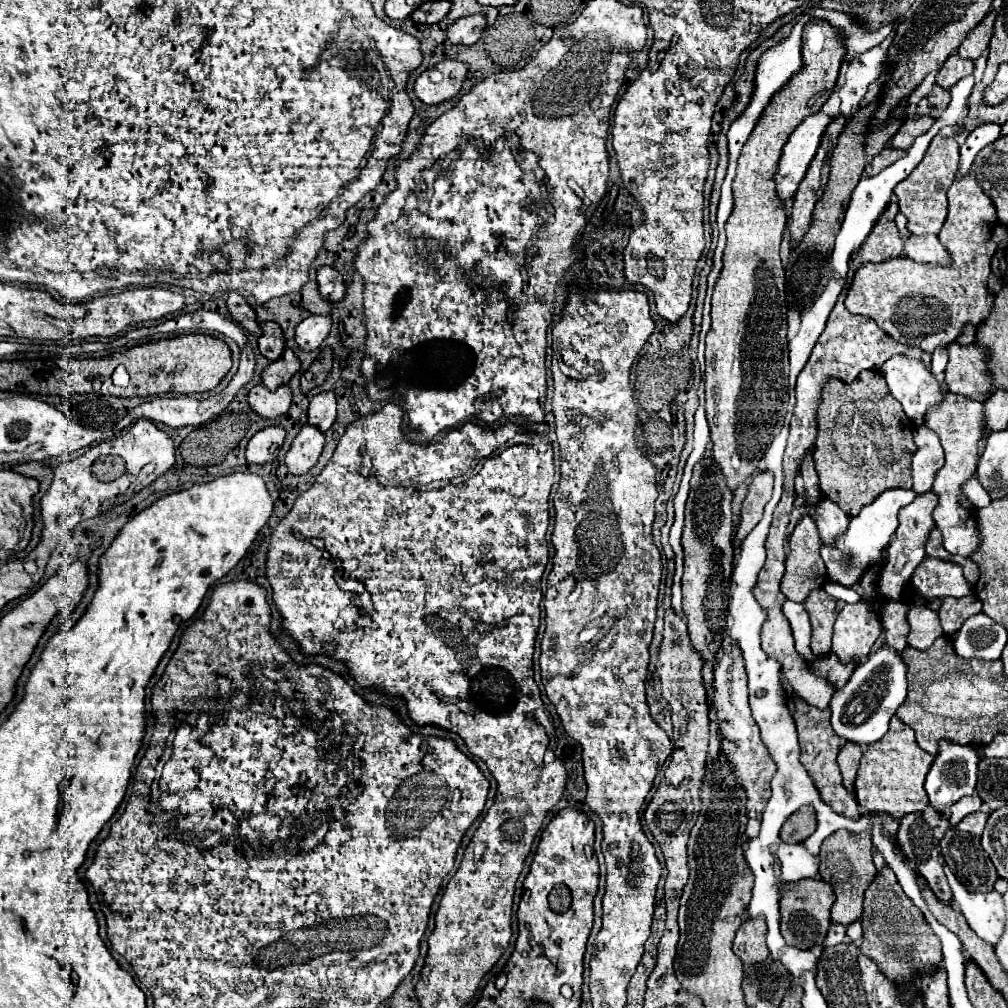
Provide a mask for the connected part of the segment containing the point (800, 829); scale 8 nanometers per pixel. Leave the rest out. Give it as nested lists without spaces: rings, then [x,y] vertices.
[[[804,806],[786,820],[780,838],[788,844],[798,844],[804,842],[810,834],[814,834],[814,830],[816,830],[816,812],[812,806]]]

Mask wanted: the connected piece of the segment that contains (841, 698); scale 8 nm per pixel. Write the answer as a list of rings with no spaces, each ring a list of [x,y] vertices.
[[[876,644],[870,656],[854,670],[854,674],[842,688],[836,688],[830,700],[830,722],[834,732],[844,740],[856,742],[860,746],[878,742],[888,732],[890,718],[906,700],[906,672],[908,666],[904,664],[900,652],[896,652],[888,644]]]

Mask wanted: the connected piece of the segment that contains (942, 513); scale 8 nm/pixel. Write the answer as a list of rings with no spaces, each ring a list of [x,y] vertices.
[[[950,392],[944,404],[940,404],[940,408],[934,408],[932,412],[928,412],[926,426],[938,434],[942,448],[946,452],[946,464],[936,474],[932,490],[938,496],[938,504],[934,508],[934,522],[936,522],[936,528],[942,532],[944,548],[950,554],[970,556],[980,548],[980,542],[982,542],[978,534],[976,508],[966,498],[962,486],[976,474],[976,464],[984,442],[984,422],[986,418],[984,418],[982,402],[976,402],[958,394],[950,394]]]

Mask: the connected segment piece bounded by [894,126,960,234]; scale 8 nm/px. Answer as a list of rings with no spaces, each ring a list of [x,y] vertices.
[[[942,128],[938,136],[932,140],[924,160],[918,164],[916,172],[908,176],[908,180],[900,182],[896,186],[896,196],[898,196],[898,206],[900,212],[908,218],[908,232],[912,234],[938,234],[944,220],[946,220],[946,192],[952,186],[956,178],[956,168],[958,168],[958,142],[956,142],[956,128]]]

